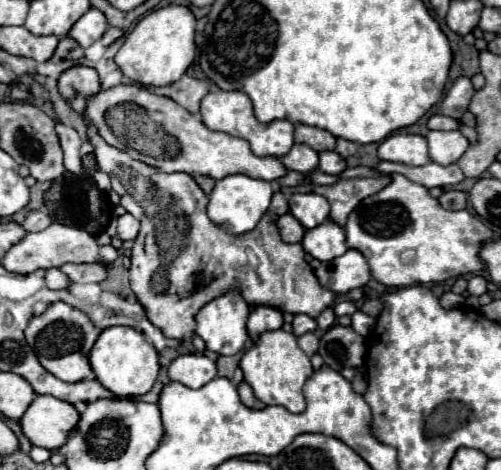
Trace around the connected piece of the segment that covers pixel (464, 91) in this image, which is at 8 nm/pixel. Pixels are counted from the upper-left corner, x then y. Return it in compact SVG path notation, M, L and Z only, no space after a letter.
M458 77L454 81L454 85L450 87L450 91L446 93L446 97L440 105L440 113L454 117L454 119L460 119L468 111L472 95L474 95L472 81L468 77Z

